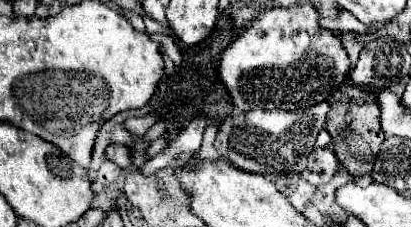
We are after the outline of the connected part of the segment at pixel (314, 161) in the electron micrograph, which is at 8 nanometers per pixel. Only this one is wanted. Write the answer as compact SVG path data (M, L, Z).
M330 147L326 149L316 149L310 153L308 157L308 167L306 171L300 175L300 179L312 183L312 185L322 185L328 183L334 173L338 171L338 159L334 155L334 151Z

